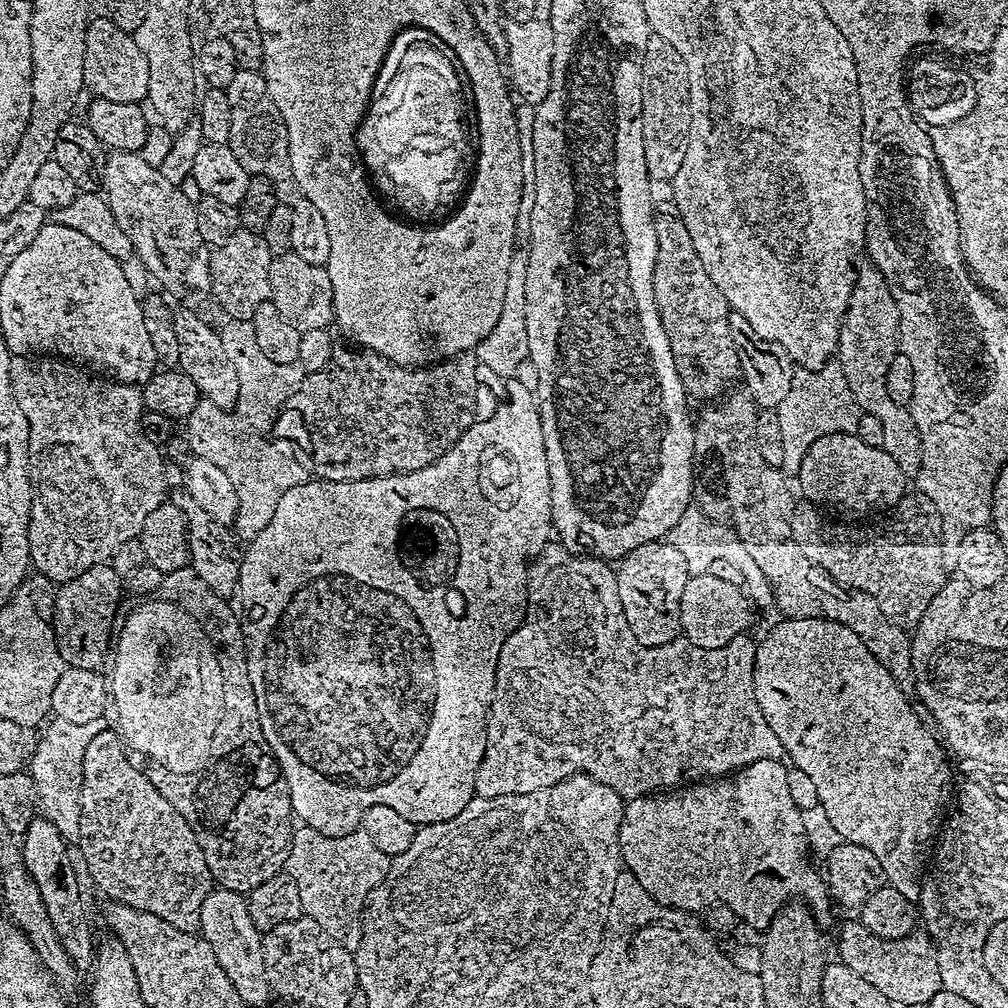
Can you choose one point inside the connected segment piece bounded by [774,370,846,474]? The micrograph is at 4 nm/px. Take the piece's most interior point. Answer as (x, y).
(809, 410)

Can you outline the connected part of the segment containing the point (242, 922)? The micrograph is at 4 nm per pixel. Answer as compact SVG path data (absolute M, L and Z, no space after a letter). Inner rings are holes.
M219 886L205 891L204 901L200 907L198 932L214 950L218 966L226 970L226 978L230 978L234 990L238 990L242 1002L250 1006L266 1003L268 996L270 997L270 989L262 958L262 933L251 921L247 899L241 893Z

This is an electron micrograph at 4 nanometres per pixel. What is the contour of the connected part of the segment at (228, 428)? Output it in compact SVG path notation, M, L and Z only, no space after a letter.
M252 342L248 346L249 348L244 344L233 343L230 348L232 361L238 370L240 387L236 407L228 411L214 408L207 402L200 402L186 416L191 451L202 458L210 458L210 462L221 468L234 486L237 495L234 528L245 538L257 536L274 516L278 502L282 502L282 494L301 483L301 469L292 468L293 453L285 450L279 443L271 444L263 436L263 432L273 431L280 407L292 397L294 390L298 390L306 375L303 363L272 362L270 358L266 358L266 354L262 354L262 349L257 344Z

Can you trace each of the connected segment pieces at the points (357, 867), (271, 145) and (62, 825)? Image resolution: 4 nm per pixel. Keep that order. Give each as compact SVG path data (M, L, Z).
M300 826L293 831L292 843L288 845L286 873L298 886L303 915L318 922L318 926L322 926L322 930L326 930L326 934L330 934L334 942L352 950L360 940L360 922L368 895L383 882L389 863L390 857L382 854L382 850L378 850L378 846L370 842L370 836L363 830L353 830L344 836L327 836L313 828Z
M241 67L226 91L232 103L228 145L232 147L234 154L238 154L242 166L246 166L249 173L273 178L283 177L289 167L288 127L263 75L259 71Z
M57 719L44 732L44 737L37 739L30 756L30 775L35 791L40 791L40 798L48 807L47 819L65 838L80 835L80 791L82 790L82 758L88 737L94 728L88 722L69 722Z

